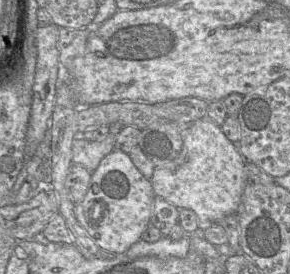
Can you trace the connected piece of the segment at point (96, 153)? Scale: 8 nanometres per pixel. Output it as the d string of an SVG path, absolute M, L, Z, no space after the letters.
M120 123L109 125L109 133L105 139L97 142L77 136L72 144L72 163L83 166L91 173L95 171L101 160L115 150L116 136L123 127Z

